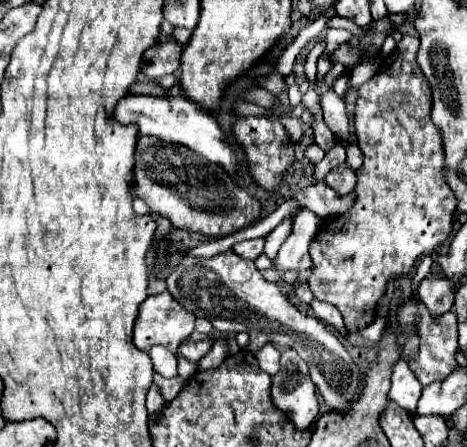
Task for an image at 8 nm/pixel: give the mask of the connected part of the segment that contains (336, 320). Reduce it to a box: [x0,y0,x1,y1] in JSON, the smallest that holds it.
[310,300,346,336]

